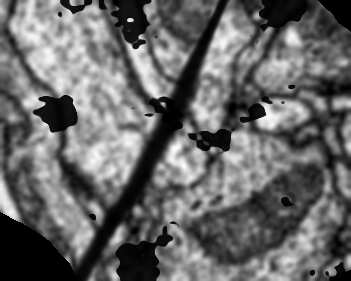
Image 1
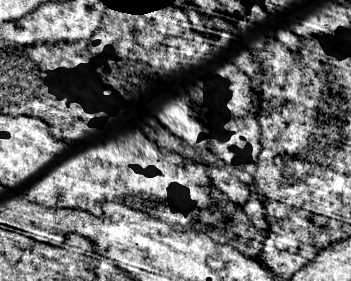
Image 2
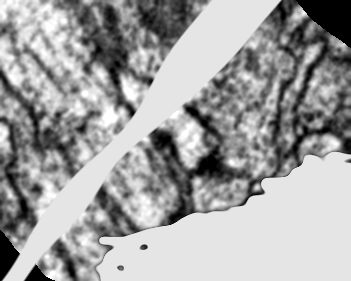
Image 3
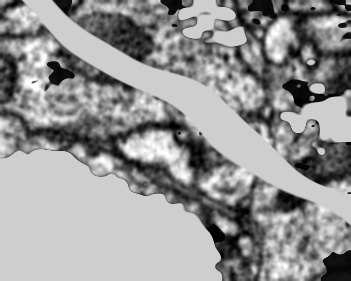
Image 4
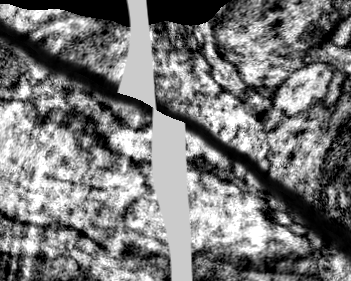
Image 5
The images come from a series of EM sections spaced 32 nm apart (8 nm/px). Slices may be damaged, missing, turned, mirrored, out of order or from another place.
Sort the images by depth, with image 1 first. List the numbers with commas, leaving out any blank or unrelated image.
1, 5, 3, 4, 2

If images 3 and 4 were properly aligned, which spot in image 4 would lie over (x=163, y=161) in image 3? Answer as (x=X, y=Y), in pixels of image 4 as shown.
(x=170, y=187)

